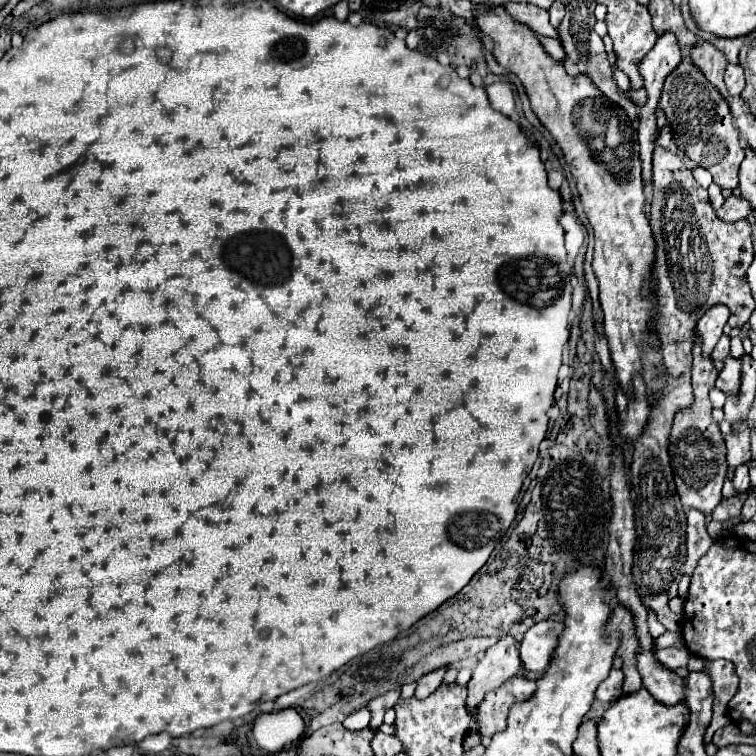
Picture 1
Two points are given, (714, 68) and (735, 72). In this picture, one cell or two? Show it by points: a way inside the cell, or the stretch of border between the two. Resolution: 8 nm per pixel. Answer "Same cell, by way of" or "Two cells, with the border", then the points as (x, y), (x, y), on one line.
Two cells, with the border (729, 63), (725, 71), (724, 82), (727, 86), (728, 92), (731, 95)

